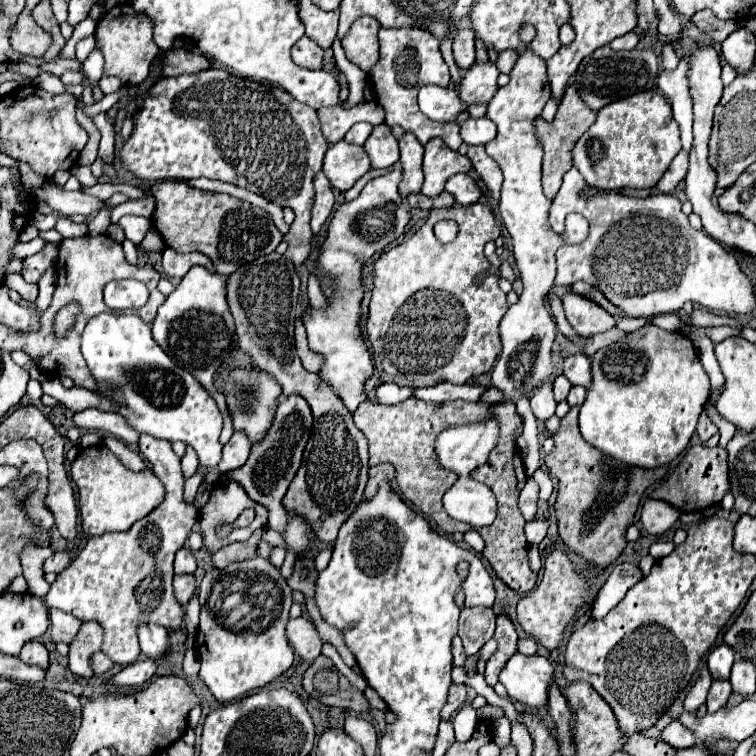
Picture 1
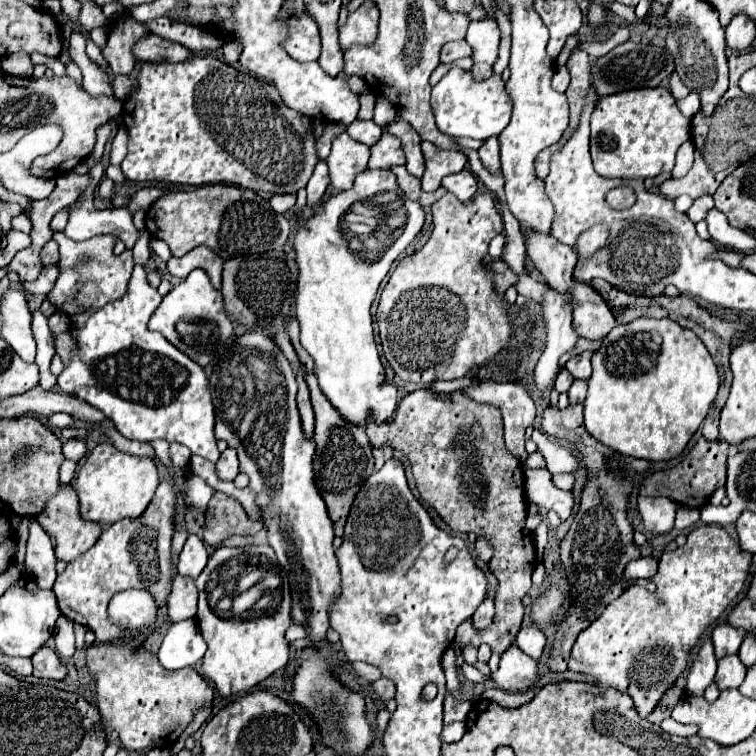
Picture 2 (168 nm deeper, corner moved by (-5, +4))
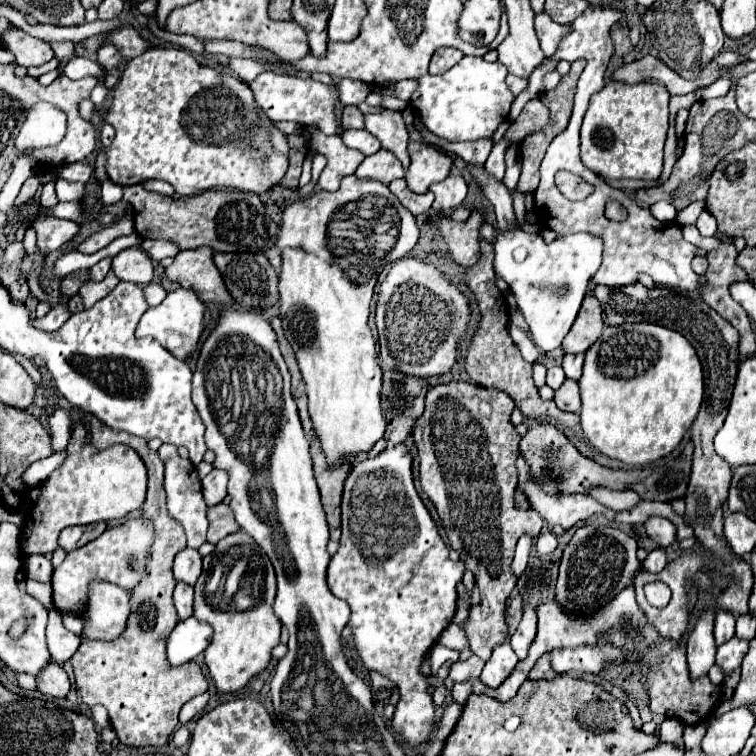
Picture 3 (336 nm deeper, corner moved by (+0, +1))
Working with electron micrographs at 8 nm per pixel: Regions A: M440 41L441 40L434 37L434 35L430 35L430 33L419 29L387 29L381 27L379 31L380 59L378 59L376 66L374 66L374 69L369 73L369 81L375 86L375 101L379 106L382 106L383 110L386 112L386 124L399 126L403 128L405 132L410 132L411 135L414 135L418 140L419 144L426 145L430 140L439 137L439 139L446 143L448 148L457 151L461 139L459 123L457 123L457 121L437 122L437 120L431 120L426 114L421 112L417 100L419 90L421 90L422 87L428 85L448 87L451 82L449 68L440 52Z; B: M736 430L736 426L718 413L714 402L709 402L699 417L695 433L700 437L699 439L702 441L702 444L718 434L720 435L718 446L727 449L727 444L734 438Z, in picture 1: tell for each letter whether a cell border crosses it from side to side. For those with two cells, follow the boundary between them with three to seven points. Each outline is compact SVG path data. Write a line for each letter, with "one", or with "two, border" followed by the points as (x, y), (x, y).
A: one
B: two, border (705, 407), (707, 417), (718, 429), (718, 433)

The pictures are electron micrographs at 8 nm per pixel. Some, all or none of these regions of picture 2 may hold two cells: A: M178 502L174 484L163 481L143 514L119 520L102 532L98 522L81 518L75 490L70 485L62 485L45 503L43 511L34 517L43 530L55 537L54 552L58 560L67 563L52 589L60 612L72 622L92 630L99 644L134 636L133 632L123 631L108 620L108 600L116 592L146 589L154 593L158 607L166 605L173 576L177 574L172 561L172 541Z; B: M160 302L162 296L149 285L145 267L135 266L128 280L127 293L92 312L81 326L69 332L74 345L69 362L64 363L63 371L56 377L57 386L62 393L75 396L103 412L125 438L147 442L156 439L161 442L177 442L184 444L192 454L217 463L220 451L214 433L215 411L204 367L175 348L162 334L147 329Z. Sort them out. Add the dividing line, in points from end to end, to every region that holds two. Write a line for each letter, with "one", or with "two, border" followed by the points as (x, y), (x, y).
A: two, border (102, 532), (92, 546), (67, 563)
B: one

